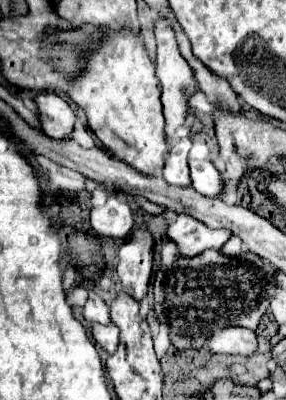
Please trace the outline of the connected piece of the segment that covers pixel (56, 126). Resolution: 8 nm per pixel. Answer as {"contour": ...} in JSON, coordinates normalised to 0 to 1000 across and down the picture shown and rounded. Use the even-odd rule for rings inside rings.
{"contour":[[[143,233],[122,243],[122,263],[150,333],[185,348],[241,343],[241,333],[255,328],[262,283],[220,243],[192,233]]]}

